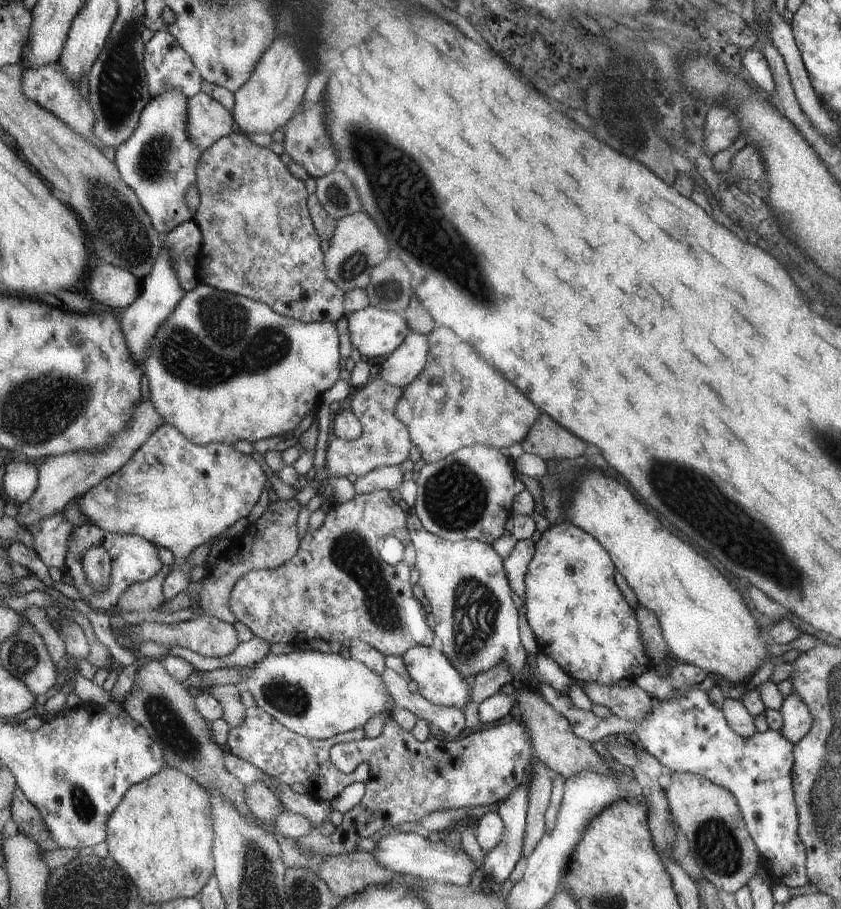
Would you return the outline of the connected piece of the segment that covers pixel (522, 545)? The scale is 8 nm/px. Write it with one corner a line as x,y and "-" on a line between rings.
520,539
516,541
512,552
503,559
503,565
507,568
508,578
512,590
524,601
525,598
525,574
528,563
532,560
535,551
535,542
532,539

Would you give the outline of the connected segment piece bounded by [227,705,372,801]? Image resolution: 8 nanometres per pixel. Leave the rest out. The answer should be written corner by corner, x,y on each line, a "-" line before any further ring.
258,705
246,709
242,725
231,727
227,736
227,752
235,754
260,768
280,783
304,784
308,793
317,799
331,801
336,798
346,786
353,782
366,782
371,776
371,766
359,766
352,774
342,774
336,764
330,762
331,750
335,745
347,741
359,741
365,738
364,727
338,733
327,739
311,739
291,731
271,714
262,710

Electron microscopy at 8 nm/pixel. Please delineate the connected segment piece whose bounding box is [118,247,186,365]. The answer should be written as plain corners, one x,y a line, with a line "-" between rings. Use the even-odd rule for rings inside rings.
162,247
154,269
142,280
142,292
130,306
118,311
122,330
124,330
126,347
133,354
134,361
140,365
143,364
143,358
151,352
151,342
154,341
155,334
159,332
163,322
177,308
179,302
184,298
184,294
186,292
177,279
169,251

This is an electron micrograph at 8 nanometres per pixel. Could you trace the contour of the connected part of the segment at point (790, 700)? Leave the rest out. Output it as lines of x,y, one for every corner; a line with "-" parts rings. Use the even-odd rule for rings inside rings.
791,693
783,700
780,710
783,725
782,733
790,742
802,740
811,730
814,724
814,715
810,707
800,698
800,695

